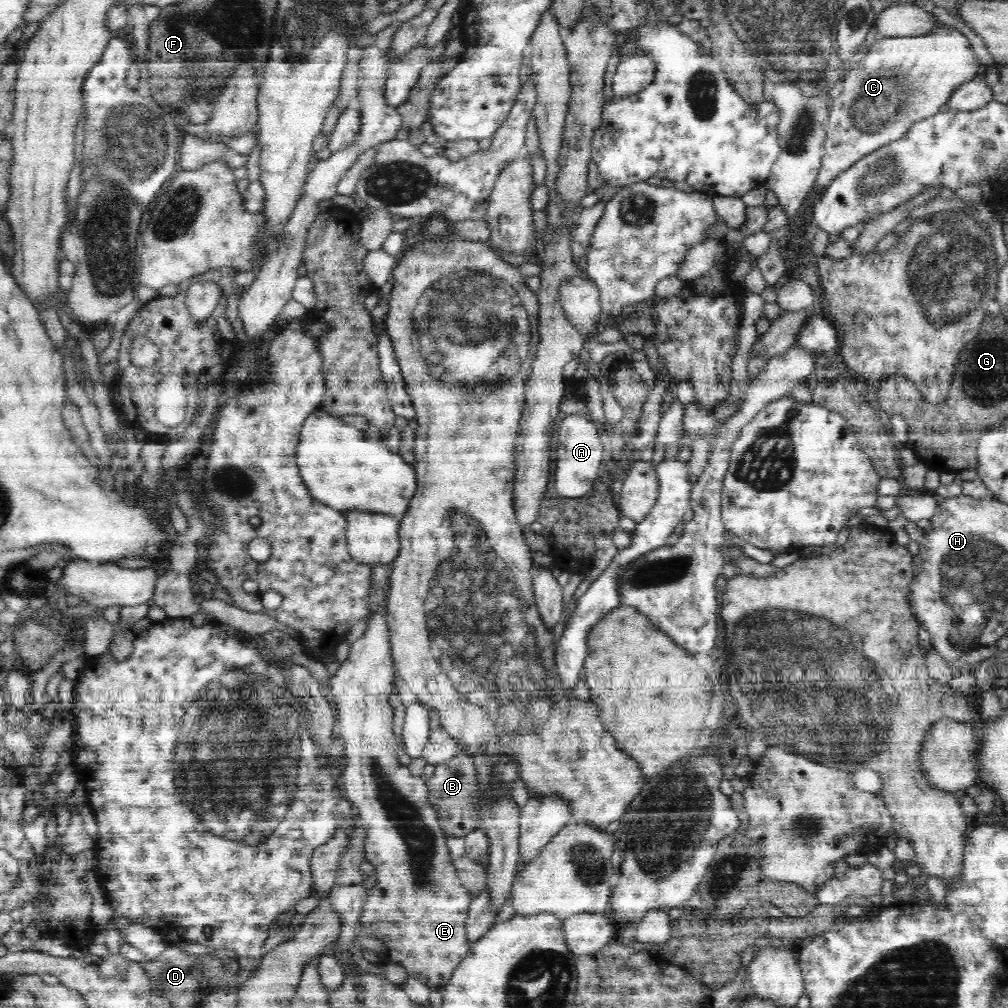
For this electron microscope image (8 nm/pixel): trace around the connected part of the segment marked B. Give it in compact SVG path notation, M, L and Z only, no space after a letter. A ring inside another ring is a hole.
M460 750L454 758L435 765L434 774L425 779L425 783L428 800L436 809L442 833L464 839L474 829L481 828L480 792L472 755Z

